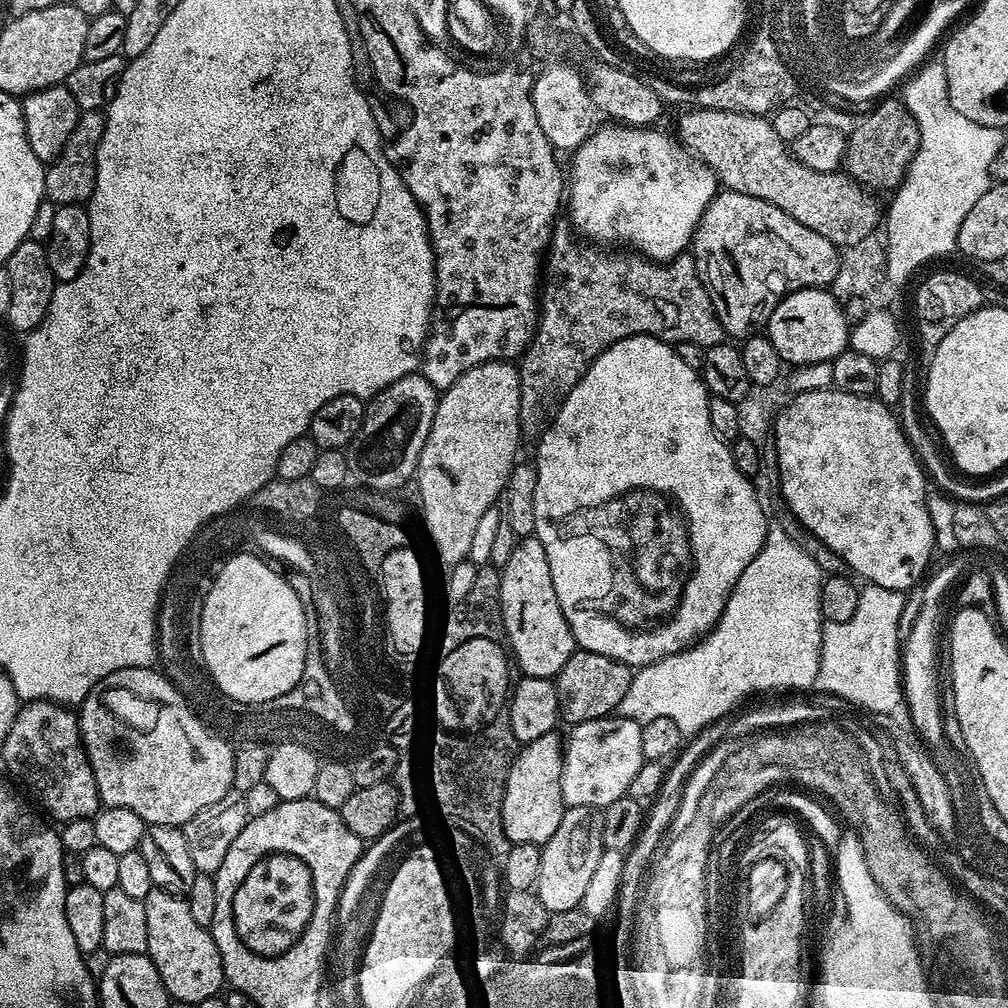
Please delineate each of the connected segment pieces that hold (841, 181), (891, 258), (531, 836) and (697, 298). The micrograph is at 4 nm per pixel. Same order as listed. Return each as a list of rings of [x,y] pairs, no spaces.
[[[693,107],[691,110],[684,110],[680,116],[680,125],[674,132],[684,148],[708,167],[727,191],[750,194],[750,198],[762,198],[762,202],[778,206],[778,210],[790,214],[794,222],[802,222],[802,226],[814,230],[814,234],[830,238],[830,242],[835,244],[837,249],[850,248],[881,227],[882,204],[880,208],[879,202],[876,201],[879,199],[869,189],[863,188],[844,170],[810,170],[810,166],[797,160],[792,154],[791,147],[785,144],[782,138],[778,138],[778,134],[774,134],[771,119],[763,115],[748,116],[744,112],[723,112]]]
[[[936,60],[925,63],[909,79],[902,99],[904,104],[918,122],[919,148],[915,152],[908,173],[903,183],[895,189],[889,208],[887,205],[884,216],[884,231],[886,234],[886,266],[885,275],[893,280],[904,280],[915,275],[922,264],[940,256],[944,256],[957,247],[958,230],[970,209],[982,198],[992,185],[992,166],[998,153],[1006,142],[1005,131],[996,127],[979,126],[970,118],[963,117],[955,110],[949,98],[949,84],[946,82],[946,68],[943,61]]]
[[[555,730],[525,743],[509,772],[504,802],[504,832],[513,845],[532,843],[543,846],[562,822],[566,811],[562,794],[566,744],[559,734]]]
[[[557,227],[542,264],[542,291],[538,296],[536,333],[518,360],[521,433],[525,437],[539,438],[548,427],[550,417],[560,401],[584,377],[588,367],[611,344],[617,344],[632,335],[652,336],[655,340],[673,346],[692,342],[704,349],[725,343],[724,327],[722,322],[718,322],[718,314],[712,305],[712,294],[702,279],[695,255],[681,254],[667,262],[653,262],[632,250],[609,250],[604,246],[581,242],[571,227]]]

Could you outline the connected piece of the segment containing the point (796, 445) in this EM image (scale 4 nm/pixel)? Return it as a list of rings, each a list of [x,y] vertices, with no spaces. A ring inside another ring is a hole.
[[[823,388],[817,392],[802,392],[793,395],[776,414],[774,425],[774,444],[776,440],[776,468],[780,471],[780,492],[784,495],[787,511],[795,516],[796,521],[814,538],[819,540],[832,551],[833,557],[845,560],[858,575],[868,584],[877,584],[890,590],[907,593],[920,580],[920,575],[928,568],[932,560],[932,552],[936,548],[936,535],[932,529],[928,507],[924,501],[926,495],[926,472],[921,465],[920,457],[916,455],[908,437],[901,427],[897,413],[888,407],[875,395],[859,396],[838,392],[835,388]]]

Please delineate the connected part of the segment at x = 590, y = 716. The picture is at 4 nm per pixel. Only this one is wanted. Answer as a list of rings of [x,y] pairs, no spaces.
[[[583,650],[573,652],[566,666],[556,677],[565,719],[568,718],[570,723],[577,725],[584,721],[593,721],[594,718],[611,715],[619,709],[622,698],[629,690],[633,675],[633,671],[627,664],[608,658],[606,655]]]

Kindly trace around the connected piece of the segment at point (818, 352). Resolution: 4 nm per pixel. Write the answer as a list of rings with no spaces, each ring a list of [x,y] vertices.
[[[800,288],[780,301],[770,314],[766,335],[774,342],[785,365],[826,364],[850,344],[850,325],[844,316],[841,301],[822,288]]]

